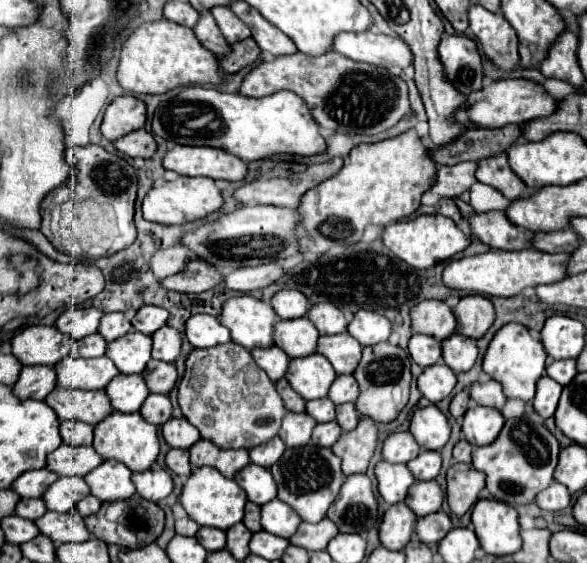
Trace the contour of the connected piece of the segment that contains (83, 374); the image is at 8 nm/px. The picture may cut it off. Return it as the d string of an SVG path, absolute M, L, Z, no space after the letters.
M75 354L57 362L55 372L57 372L57 386L79 390L83 388L103 390L119 374L115 364L107 356L87 360Z

